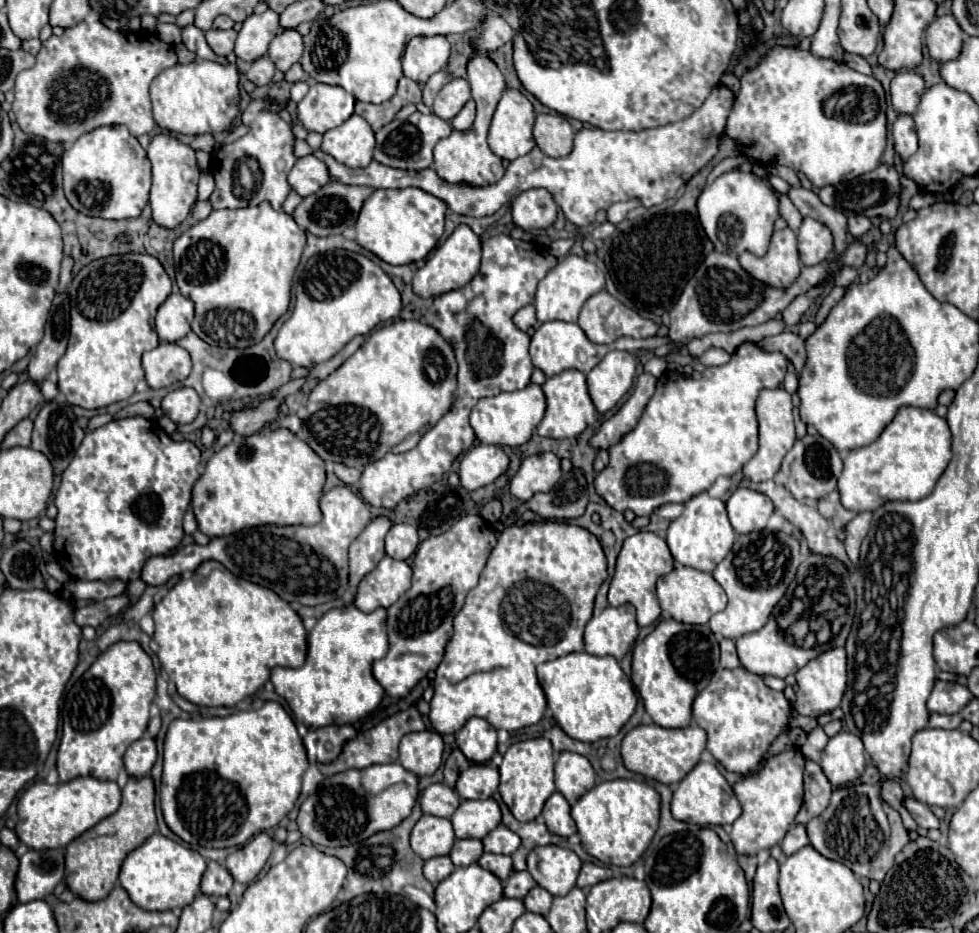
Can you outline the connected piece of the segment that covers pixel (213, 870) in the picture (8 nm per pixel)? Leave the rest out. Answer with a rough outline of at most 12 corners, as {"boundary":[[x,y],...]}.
{"boundary":[[209,862],[201,892],[209,896],[229,894],[231,874],[217,862]]}

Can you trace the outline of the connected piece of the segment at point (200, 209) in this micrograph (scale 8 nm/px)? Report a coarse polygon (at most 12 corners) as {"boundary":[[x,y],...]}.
{"boundary":[[199,200],[193,208],[193,218],[205,220],[213,206],[209,200]]}

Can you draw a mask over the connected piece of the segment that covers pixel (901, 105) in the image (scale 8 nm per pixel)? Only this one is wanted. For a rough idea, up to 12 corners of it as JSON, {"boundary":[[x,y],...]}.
{"boundary":[[901,70],[891,80],[897,114],[913,114],[925,92],[919,74]]}

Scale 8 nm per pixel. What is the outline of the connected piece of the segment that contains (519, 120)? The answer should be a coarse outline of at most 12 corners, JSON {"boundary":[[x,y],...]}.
{"boundary":[[507,88],[489,128],[489,148],[509,162],[535,146],[535,112]]}

